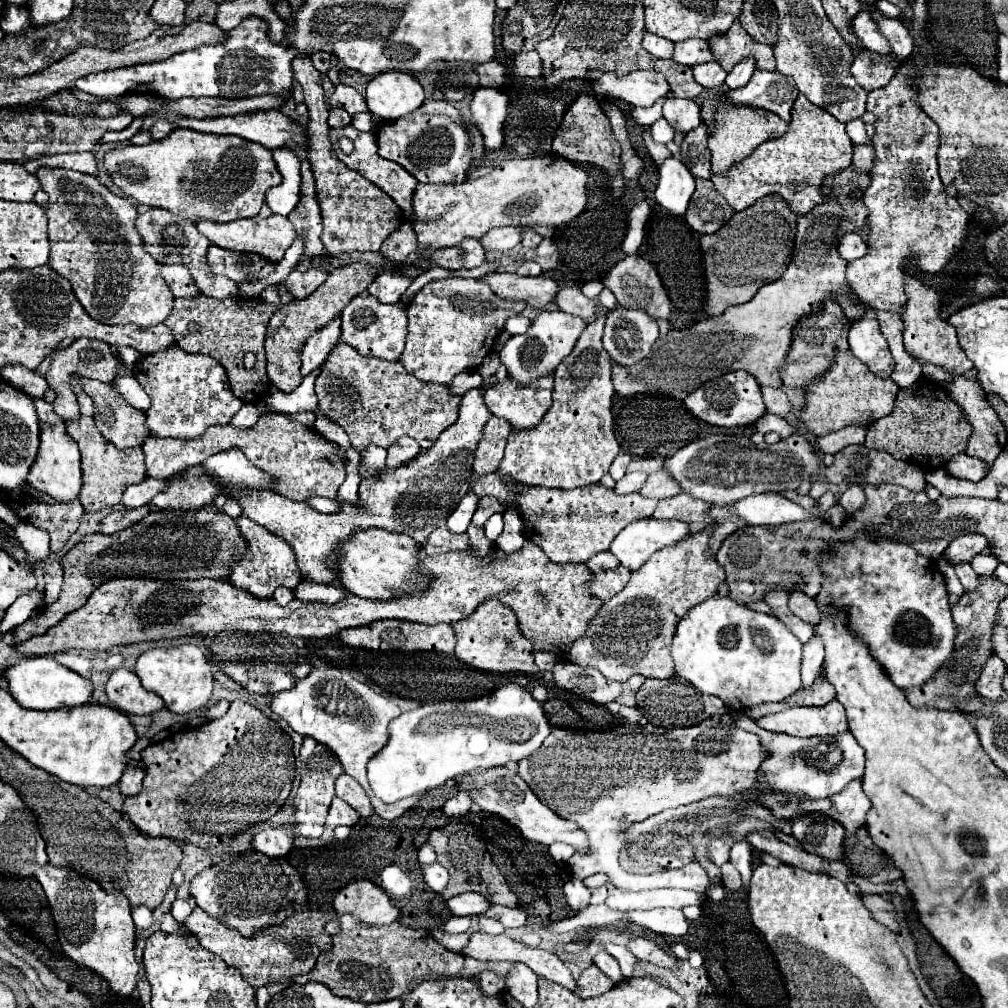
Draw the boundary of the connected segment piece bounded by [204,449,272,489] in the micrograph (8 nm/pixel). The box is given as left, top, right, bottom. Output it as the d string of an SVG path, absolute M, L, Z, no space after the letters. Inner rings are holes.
M238 449L222 451L204 461L204 467L220 481L244 487L258 487L258 489L272 489L272 479L268 473L256 469L244 453Z

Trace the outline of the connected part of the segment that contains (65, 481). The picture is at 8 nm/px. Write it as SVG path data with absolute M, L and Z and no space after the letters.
M34 399L36 405L36 413L38 413L38 423L40 423L40 447L38 447L38 457L34 461L34 465L30 467L28 473L28 483L38 489L44 491L48 495L52 495L58 501L70 501L76 499L82 487L82 469L80 469L80 451L76 441L66 433L66 423L52 411L52 403L46 403L44 399Z

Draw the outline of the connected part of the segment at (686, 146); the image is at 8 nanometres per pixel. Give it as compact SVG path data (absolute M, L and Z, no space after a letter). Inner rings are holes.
M700 125L698 129L690 131L682 143L680 159L686 163L690 173L700 179L710 179L710 151L708 151L708 133L706 127Z

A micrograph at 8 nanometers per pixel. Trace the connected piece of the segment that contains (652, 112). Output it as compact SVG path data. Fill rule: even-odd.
M660 99L654 107L648 107L648 109L632 109L632 117L634 117L634 121L638 123L638 125L652 125L654 123L654 117L658 119L660 115L662 115L662 101L664 99Z

